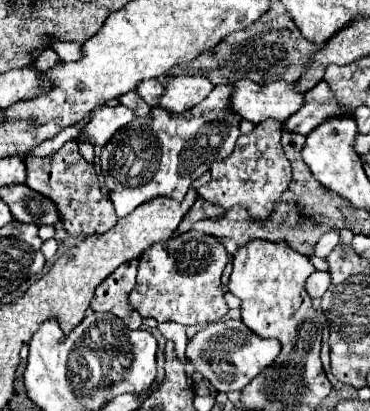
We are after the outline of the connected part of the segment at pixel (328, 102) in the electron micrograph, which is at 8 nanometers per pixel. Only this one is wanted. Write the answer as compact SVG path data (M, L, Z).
M320 81L314 89L306 91L306 101L304 101L302 109L298 109L298 113L294 113L288 121L284 121L284 129L308 135L310 129L314 129L324 119L334 117L338 113L352 113L352 109L340 105L332 97L328 85L324 81Z

